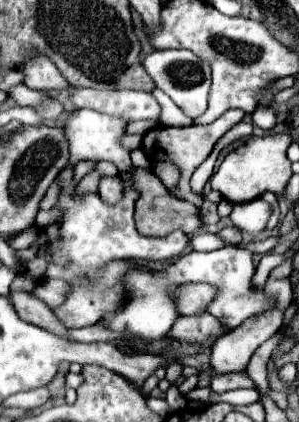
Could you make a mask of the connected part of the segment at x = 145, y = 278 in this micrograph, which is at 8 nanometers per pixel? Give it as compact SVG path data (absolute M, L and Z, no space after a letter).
M224 247L210 253L198 253L192 251L184 257L180 257L176 263L168 265L162 271L144 273L144 271L130 271L124 277L124 287L128 293L128 305L120 313L104 315L102 323L112 331L130 331L138 335L146 343L154 343L164 339L164 335L171 329L178 318L173 302L173 294L182 284L210 283L216 287L216 297L208 305L208 313L214 315L224 333L230 333L238 329L244 321L250 317L258 317L270 309L276 307L276 301L264 291L264 289L252 289L252 277L256 273L256 267L252 263L252 253L242 247Z

